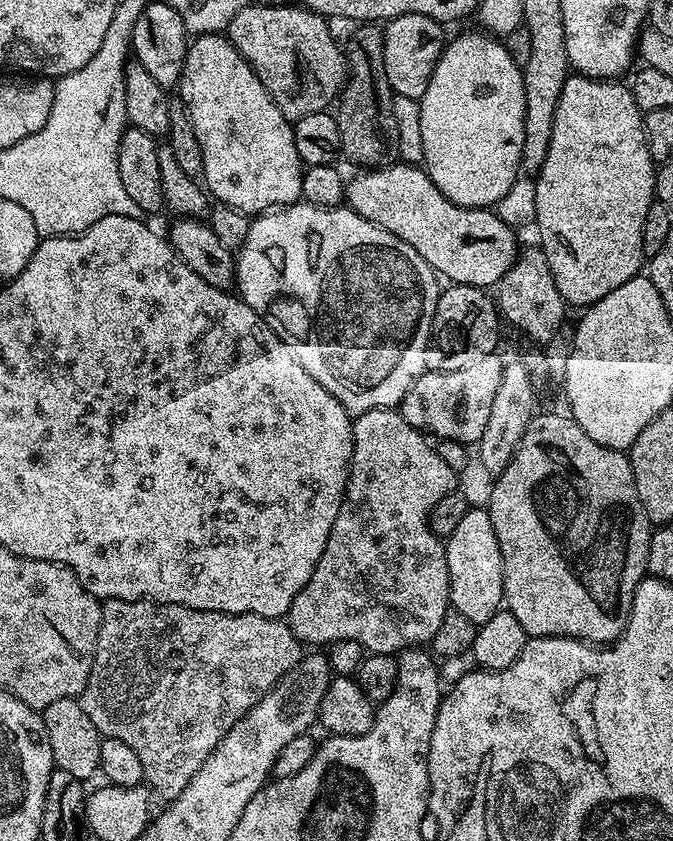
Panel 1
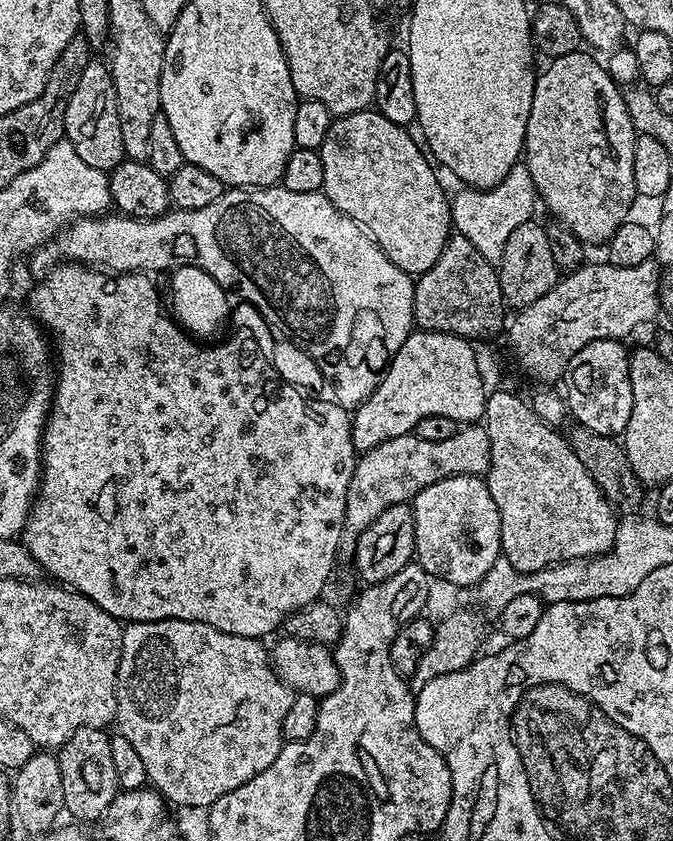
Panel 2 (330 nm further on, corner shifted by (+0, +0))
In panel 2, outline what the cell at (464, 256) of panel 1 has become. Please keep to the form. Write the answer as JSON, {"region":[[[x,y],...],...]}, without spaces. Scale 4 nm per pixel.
{"region":[[[375,110],[337,116],[330,126],[330,134],[326,134],[326,142],[322,142],[318,151],[322,158],[324,195],[334,202],[338,211],[371,233],[376,245],[388,255],[394,266],[398,266],[398,270],[418,278],[430,270],[434,262],[438,262],[449,236],[454,232],[450,196],[444,193],[436,177],[433,161],[414,146],[414,138],[410,138],[405,125],[390,122],[390,118],[382,118],[382,114]]]}

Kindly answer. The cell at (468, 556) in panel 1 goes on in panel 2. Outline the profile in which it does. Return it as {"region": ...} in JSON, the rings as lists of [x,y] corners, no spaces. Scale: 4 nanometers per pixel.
{"region":[[[451,476],[442,478],[442,482],[434,482],[434,486],[426,486],[410,502],[414,514],[414,546],[416,547],[415,563],[419,564],[429,577],[445,580],[456,588],[471,589],[482,578],[486,578],[486,570],[501,559],[500,551],[500,519],[498,506],[494,506],[494,497],[490,495],[487,479],[478,476]]]}

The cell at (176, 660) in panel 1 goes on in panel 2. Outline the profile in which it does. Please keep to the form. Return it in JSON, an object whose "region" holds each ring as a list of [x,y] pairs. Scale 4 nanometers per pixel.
{"region":[[[151,620],[150,622],[128,622],[123,625],[122,650],[118,662],[118,682],[116,683],[116,718],[115,731],[130,746],[134,746],[135,752],[142,757],[142,763],[146,766],[148,784],[164,798],[169,805],[176,808],[186,806],[200,806],[211,808],[222,794],[230,794],[230,790],[238,790],[250,778],[262,774],[266,766],[278,758],[281,748],[286,741],[282,734],[282,718],[286,718],[286,710],[290,710],[290,702],[293,691],[277,676],[272,669],[270,652],[263,648],[257,638],[246,638],[238,634],[226,634],[222,630],[214,630],[214,626],[206,626],[202,622],[190,622],[189,620]]]}

